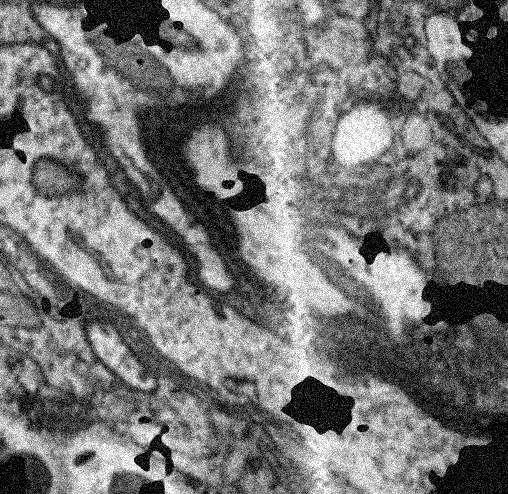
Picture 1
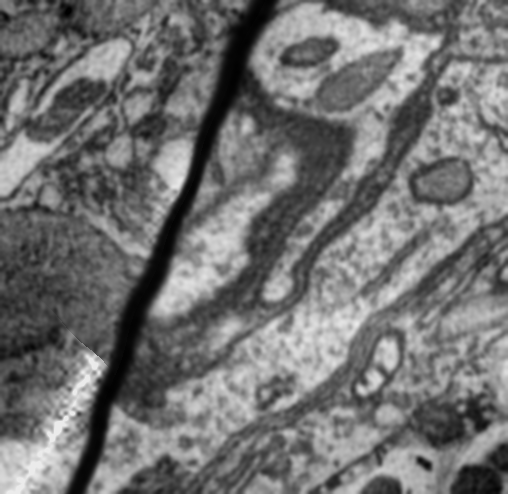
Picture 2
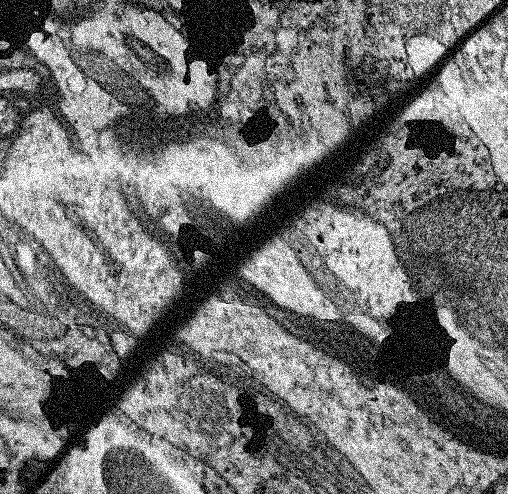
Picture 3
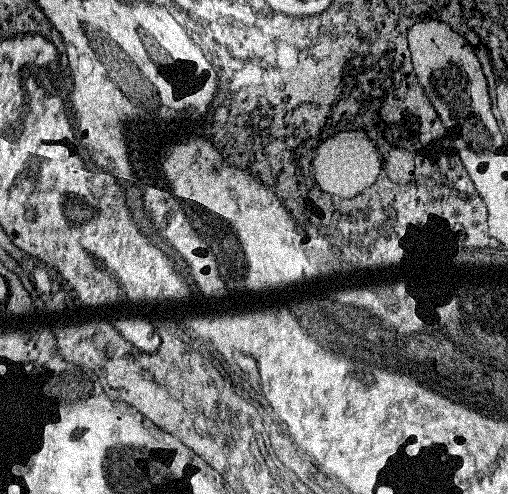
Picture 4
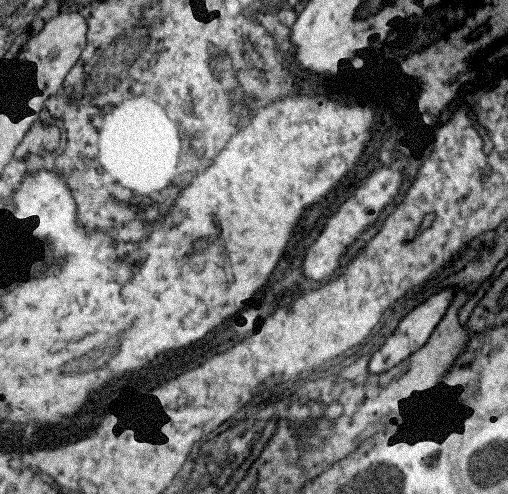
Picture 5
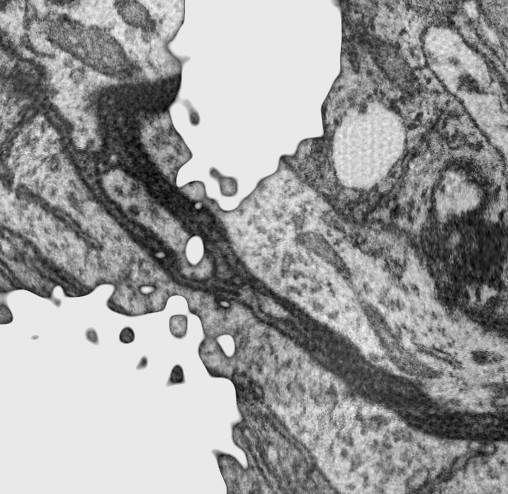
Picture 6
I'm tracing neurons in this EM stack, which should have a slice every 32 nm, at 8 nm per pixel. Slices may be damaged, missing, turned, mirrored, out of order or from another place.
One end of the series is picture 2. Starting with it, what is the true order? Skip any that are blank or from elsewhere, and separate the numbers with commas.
2, 1, 4, 3, 6, 5

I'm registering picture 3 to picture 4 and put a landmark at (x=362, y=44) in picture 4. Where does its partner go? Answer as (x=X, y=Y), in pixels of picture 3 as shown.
(x=363, y=42)

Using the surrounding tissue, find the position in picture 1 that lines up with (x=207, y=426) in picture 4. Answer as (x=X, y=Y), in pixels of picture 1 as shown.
(x=199, y=451)

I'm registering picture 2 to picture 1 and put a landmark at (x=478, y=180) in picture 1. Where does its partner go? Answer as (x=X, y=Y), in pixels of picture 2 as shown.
(x=56, y=191)

